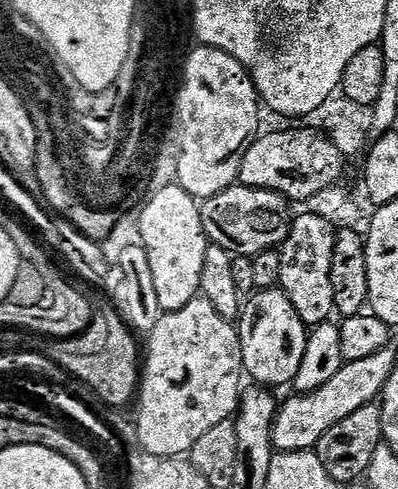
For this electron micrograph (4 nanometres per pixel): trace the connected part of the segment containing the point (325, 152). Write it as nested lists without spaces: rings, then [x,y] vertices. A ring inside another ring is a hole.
[[[306,127],[267,133],[258,136],[243,155],[240,184],[279,192],[293,203],[305,203],[325,188],[336,186],[341,181],[339,179],[347,158],[339,151],[331,136]]]

